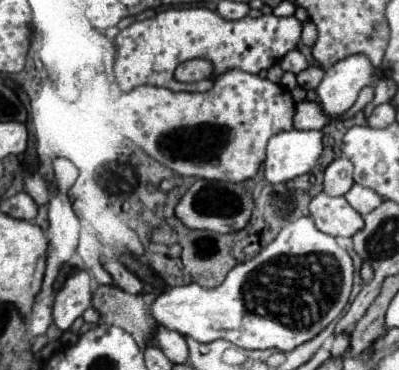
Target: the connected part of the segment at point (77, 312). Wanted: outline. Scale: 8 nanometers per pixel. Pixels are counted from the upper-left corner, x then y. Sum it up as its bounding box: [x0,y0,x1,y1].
[53,268,91,330]

